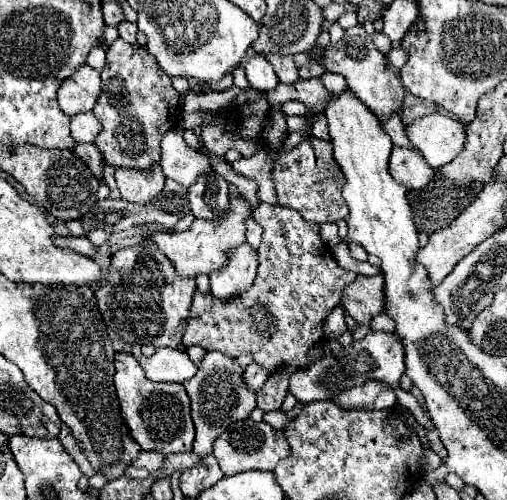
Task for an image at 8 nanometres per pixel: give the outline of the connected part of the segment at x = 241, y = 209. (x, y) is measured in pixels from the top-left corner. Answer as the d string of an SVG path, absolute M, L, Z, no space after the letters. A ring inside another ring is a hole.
M239 197L239 199L231 199L229 211L223 219L215 219L215 221L195 219L187 231L153 233L151 239L159 247L159 251L173 263L179 277L183 277L183 279L193 277L195 279L199 273L209 275L209 273L223 269L227 265L229 251L233 247L239 247L241 243L245 243L245 219L247 217L251 217L251 205L249 205L249 201Z

